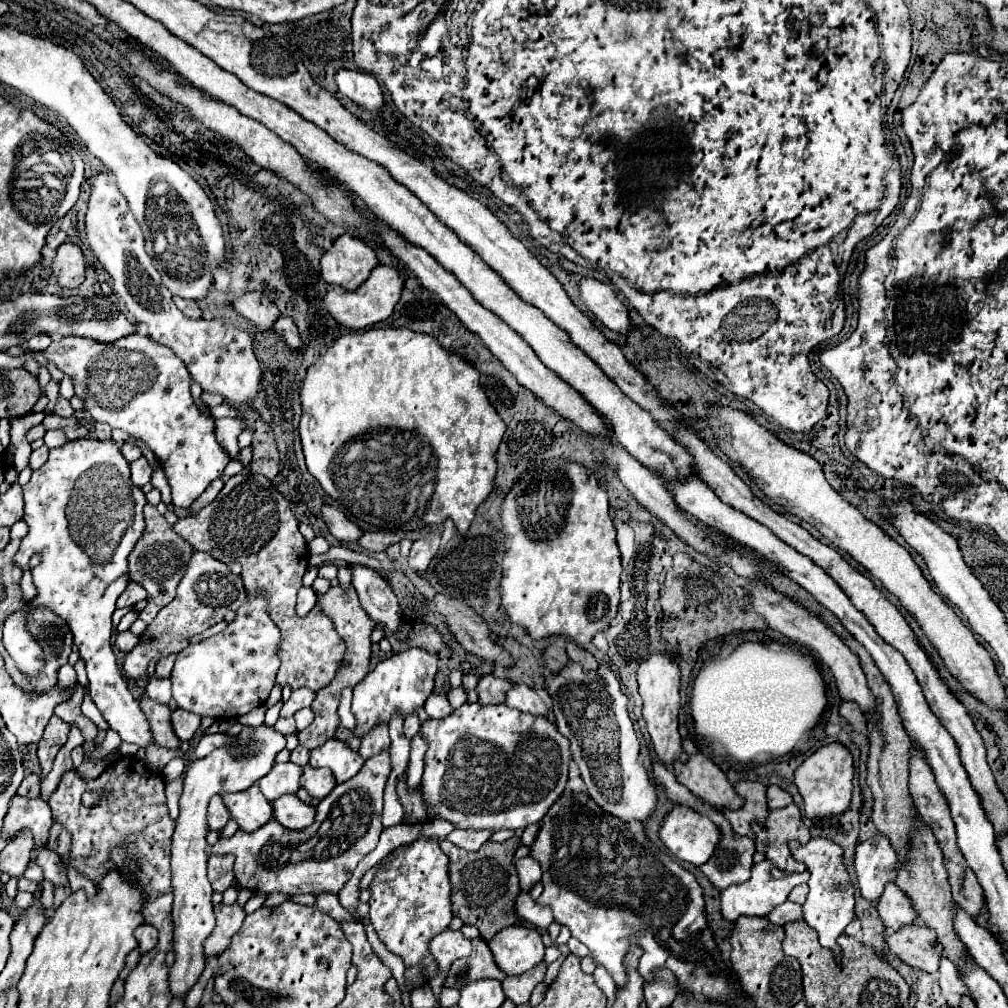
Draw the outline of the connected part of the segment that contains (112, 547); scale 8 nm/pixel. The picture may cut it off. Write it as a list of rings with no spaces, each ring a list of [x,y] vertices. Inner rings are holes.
[[[74,439],[62,447],[50,449],[48,461],[32,471],[24,491],[24,517],[28,535],[16,553],[16,565],[30,569],[34,577],[36,597],[26,609],[6,617],[4,647],[24,677],[38,677],[44,667],[42,645],[28,633],[26,617],[36,607],[46,607],[62,617],[86,661],[90,695],[122,741],[146,747],[152,743],[148,721],[134,699],[110,645],[112,613],[118,595],[128,583],[128,553],[136,545],[144,529],[142,507],[144,493],[130,481],[130,465],[114,441]],[[32,553],[40,553],[44,561],[30,567]]]

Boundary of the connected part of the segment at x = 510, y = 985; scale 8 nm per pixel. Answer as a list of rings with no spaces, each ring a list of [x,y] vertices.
[[[540,961],[538,965],[534,965],[530,971],[522,973],[522,975],[506,977],[506,979],[502,981],[502,991],[504,991],[504,995],[506,995],[510,1001],[514,1001],[516,1005],[528,1003],[532,989],[534,989],[538,983],[542,983],[544,973],[546,973],[546,961]]]

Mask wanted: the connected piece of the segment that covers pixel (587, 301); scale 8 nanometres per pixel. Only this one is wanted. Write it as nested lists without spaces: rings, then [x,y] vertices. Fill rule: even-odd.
[[[584,277],[578,281],[582,303],[594,313],[594,317],[604,323],[612,331],[626,333],[628,331],[628,311],[618,301],[614,289],[602,281],[592,277]]]

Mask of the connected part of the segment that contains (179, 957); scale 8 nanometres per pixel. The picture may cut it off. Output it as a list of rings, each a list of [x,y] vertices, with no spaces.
[[[246,727],[238,737],[238,751],[230,753],[226,747],[212,751],[204,759],[190,763],[184,775],[184,793],[180,797],[180,815],[176,819],[176,829],[172,835],[172,889],[174,889],[174,955],[176,961],[170,967],[170,991],[184,997],[188,989],[198,981],[204,969],[204,939],[212,933],[214,911],[212,911],[212,887],[206,877],[208,863],[208,817],[206,807],[212,795],[218,793],[236,793],[244,791],[248,785],[254,785],[260,775],[268,773],[274,757],[282,751],[286,739],[274,727]]]

